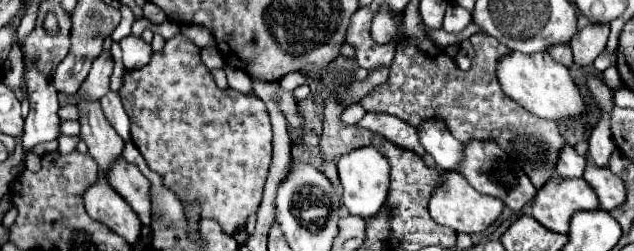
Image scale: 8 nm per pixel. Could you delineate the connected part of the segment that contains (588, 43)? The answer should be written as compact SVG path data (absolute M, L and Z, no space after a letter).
M609 24L583 26L571 42L575 64L579 64L579 66L593 64L593 60L605 50L607 38L609 38Z

